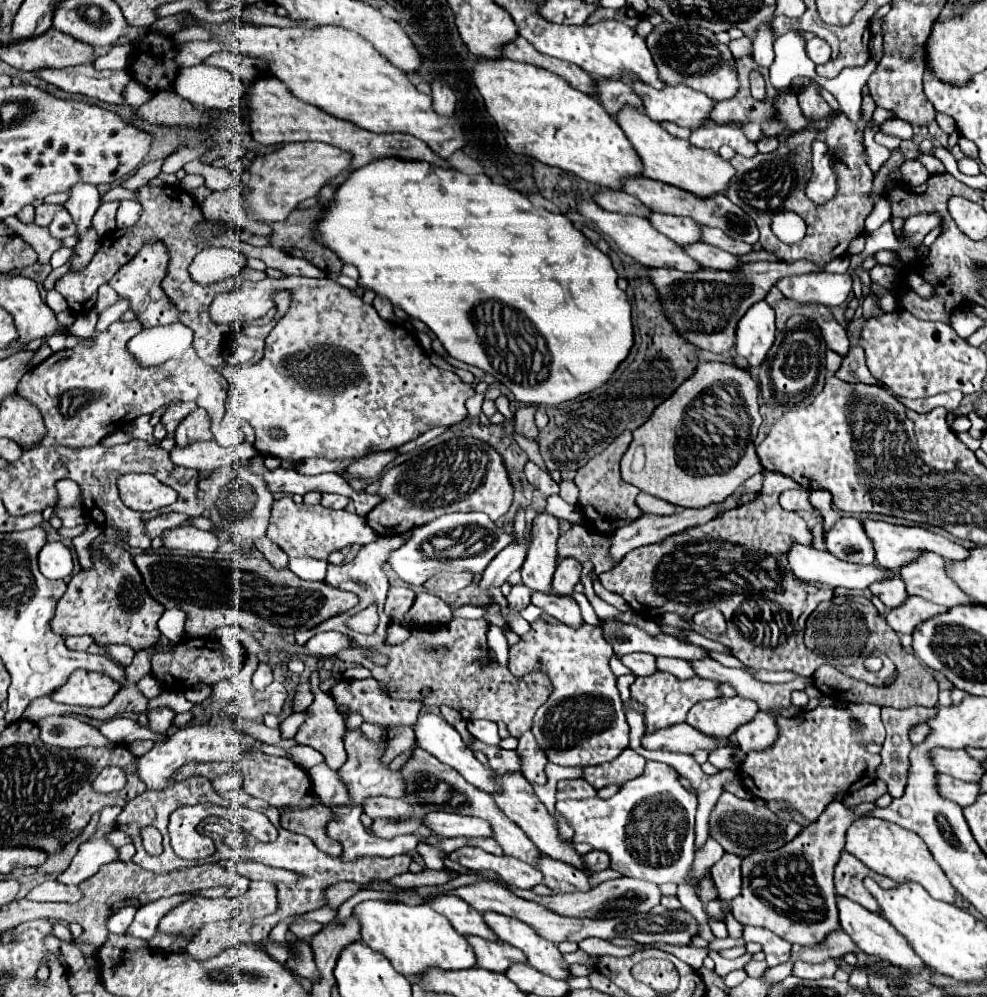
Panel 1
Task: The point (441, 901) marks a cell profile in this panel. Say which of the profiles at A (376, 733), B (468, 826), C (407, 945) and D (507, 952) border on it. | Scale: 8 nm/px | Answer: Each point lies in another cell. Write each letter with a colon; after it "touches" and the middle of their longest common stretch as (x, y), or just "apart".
A: apart
B: apart
C: touches (447, 919)
D: touches (483, 938)

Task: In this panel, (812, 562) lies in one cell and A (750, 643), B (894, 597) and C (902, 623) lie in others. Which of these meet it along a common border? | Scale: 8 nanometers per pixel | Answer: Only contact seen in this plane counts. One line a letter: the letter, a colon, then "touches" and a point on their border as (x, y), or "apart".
A: touches (798, 577)
B: touches (884, 580)
C: apart

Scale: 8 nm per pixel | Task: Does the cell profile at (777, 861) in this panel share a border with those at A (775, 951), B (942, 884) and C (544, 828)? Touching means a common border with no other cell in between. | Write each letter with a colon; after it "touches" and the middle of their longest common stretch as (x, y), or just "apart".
A: touches (771, 931)
B: touches (846, 831)
C: apart

